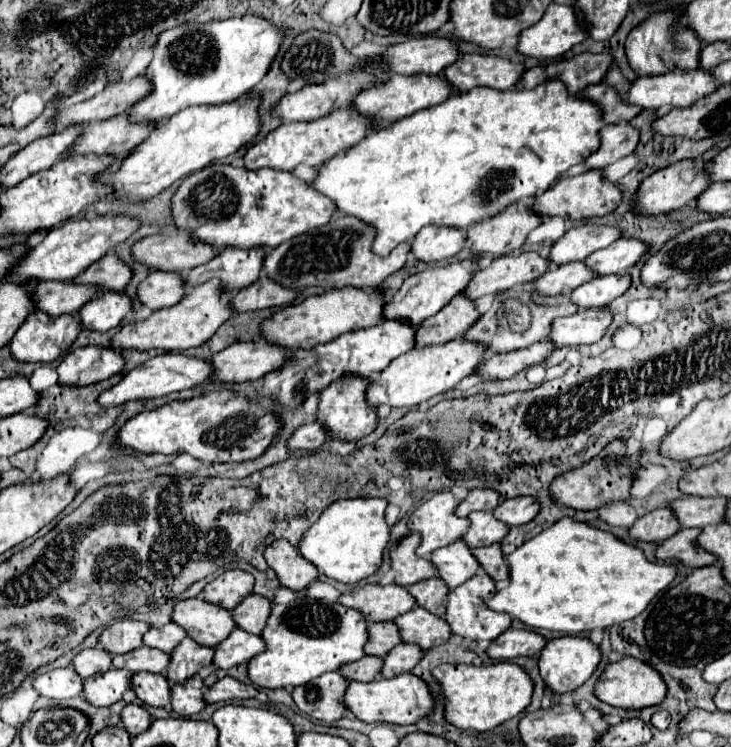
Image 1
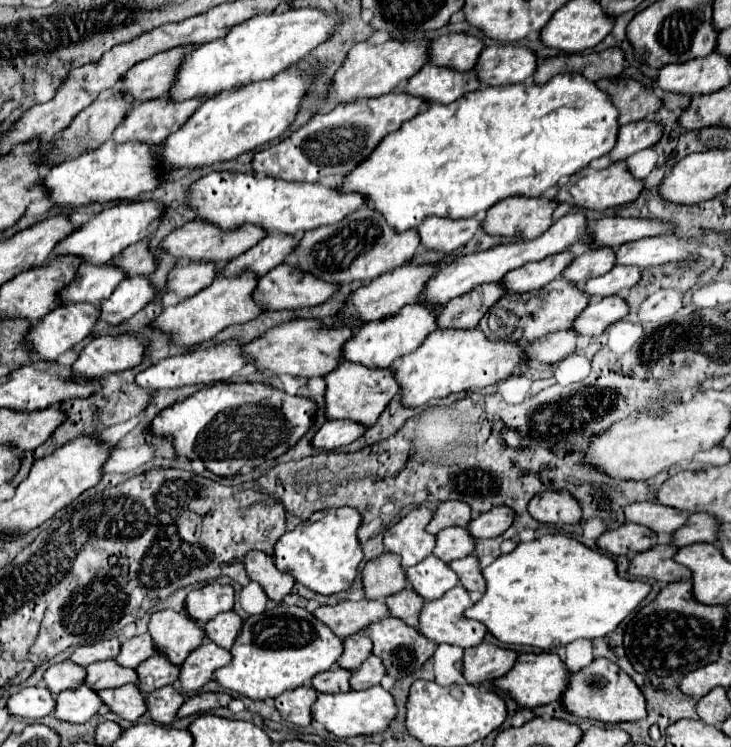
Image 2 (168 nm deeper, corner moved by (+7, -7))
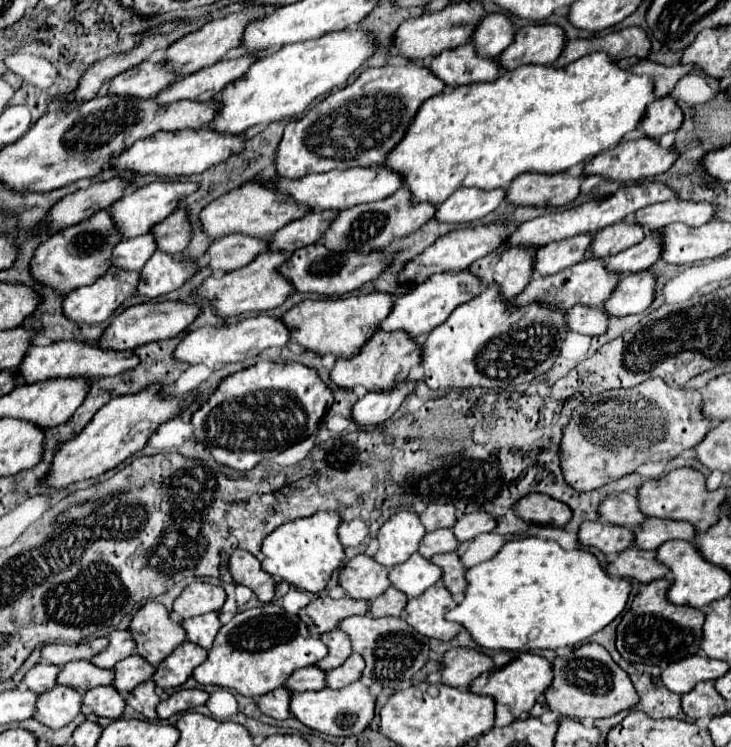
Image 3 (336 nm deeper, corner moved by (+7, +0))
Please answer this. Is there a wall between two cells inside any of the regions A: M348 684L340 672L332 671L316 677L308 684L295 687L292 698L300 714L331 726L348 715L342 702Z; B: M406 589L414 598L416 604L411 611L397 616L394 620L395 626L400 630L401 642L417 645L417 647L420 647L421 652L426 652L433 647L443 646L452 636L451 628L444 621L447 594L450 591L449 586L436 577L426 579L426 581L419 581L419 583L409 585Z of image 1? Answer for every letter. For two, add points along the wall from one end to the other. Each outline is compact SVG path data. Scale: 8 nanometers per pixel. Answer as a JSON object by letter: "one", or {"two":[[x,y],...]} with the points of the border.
{"A":"one","B":{"two":[[415,604],[429,612],[443,618]]}}

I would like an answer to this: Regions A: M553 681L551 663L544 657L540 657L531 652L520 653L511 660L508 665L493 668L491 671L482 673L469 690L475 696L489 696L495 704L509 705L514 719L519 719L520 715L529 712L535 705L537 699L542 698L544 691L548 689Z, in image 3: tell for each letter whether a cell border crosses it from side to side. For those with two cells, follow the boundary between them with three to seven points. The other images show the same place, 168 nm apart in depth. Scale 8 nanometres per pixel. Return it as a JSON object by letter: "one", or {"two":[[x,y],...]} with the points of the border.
{"A":"one"}

